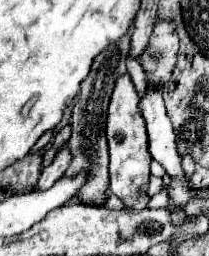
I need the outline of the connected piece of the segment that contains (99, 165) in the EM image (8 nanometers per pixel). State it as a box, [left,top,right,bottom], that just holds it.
[64,26,134,206]

